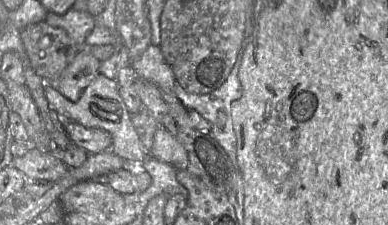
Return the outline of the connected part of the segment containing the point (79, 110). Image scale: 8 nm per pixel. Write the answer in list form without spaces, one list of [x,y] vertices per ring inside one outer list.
[[[98,74],[75,102],[64,98],[47,82],[44,82],[43,87],[49,109],[57,112],[64,121],[109,132],[112,137],[110,150],[125,159],[130,164],[129,166],[138,166],[149,156],[142,148],[139,136],[131,121],[131,115],[119,95],[119,86],[114,79],[108,79]]]

